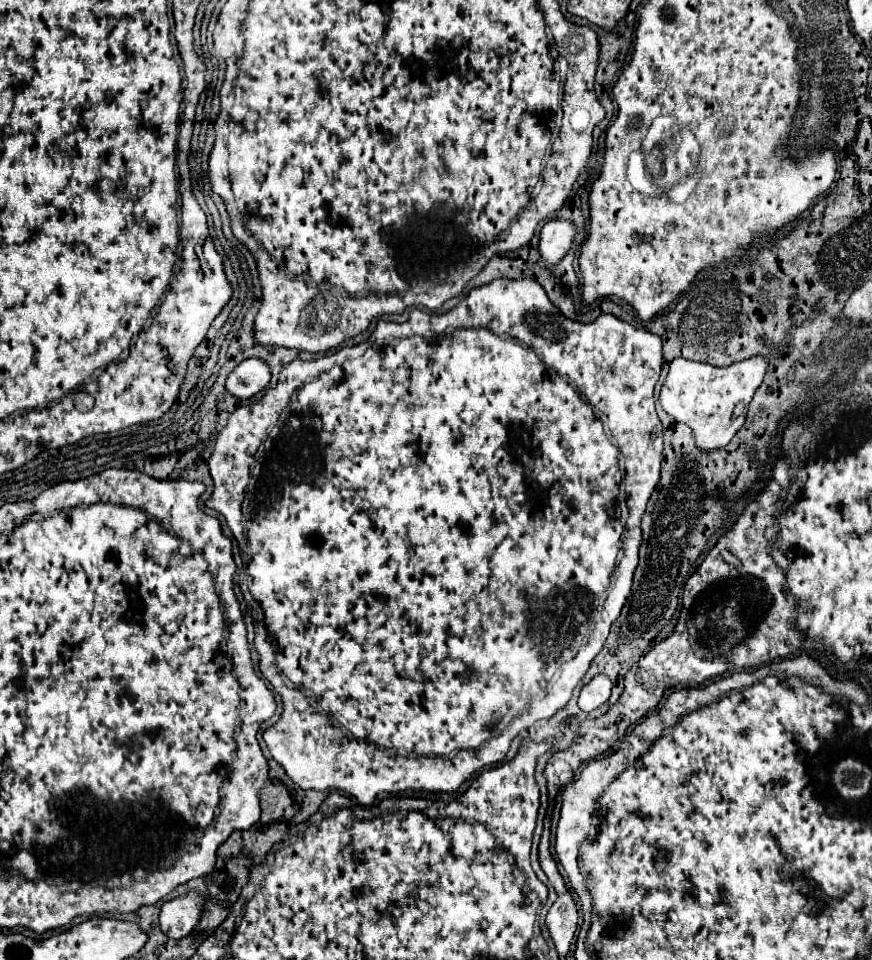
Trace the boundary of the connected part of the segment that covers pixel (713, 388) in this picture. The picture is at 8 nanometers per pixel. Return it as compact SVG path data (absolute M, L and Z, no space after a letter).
M755 356L743 362L735 362L727 368L715 368L711 364L693 362L685 358L675 358L661 386L661 406L667 414L673 414L679 422L693 430L695 444L703 452L713 452L731 442L737 430L743 426L749 402L763 382L767 370L767 360Z

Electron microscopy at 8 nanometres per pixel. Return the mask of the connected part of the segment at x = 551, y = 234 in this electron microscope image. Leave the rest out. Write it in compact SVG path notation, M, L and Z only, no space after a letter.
M551 220L541 228L539 252L549 264L557 264L565 252L571 248L575 238L575 224L571 220Z

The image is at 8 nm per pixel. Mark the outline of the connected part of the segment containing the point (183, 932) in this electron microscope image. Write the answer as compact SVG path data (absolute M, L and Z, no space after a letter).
M189 892L165 902L159 912L161 930L173 940L181 940L183 936L187 936L195 928L195 920L199 920L203 900L205 896L201 892Z

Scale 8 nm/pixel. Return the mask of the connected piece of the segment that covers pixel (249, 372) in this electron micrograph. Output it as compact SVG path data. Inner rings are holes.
M247 358L243 360L227 378L227 390L241 398L253 398L259 394L271 380L271 368L261 358Z

